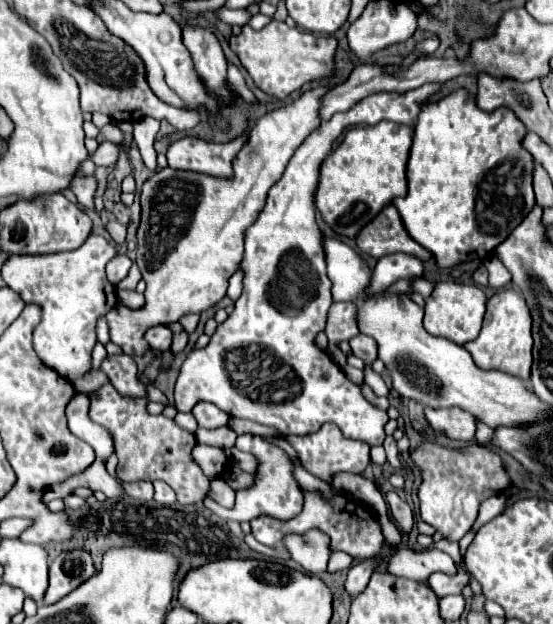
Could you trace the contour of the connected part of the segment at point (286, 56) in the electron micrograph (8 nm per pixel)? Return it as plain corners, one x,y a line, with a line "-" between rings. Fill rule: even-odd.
271,20
261,30
243,26
243,32
239,36
231,36
229,44
231,50
239,56
243,68
253,78
255,86
259,86
267,96
279,100
285,100
291,92
297,92
303,84
333,76
335,70
337,40
333,36
299,32
297,28
289,28
282,21

